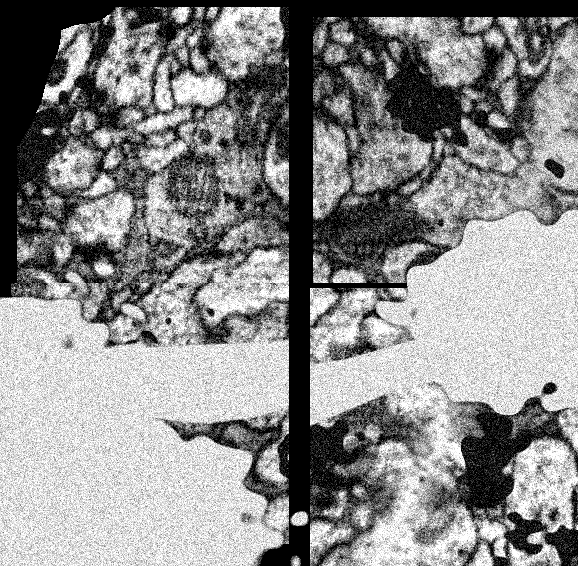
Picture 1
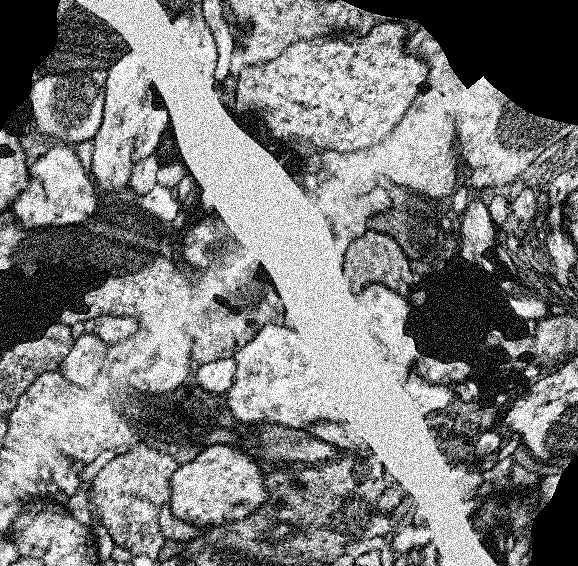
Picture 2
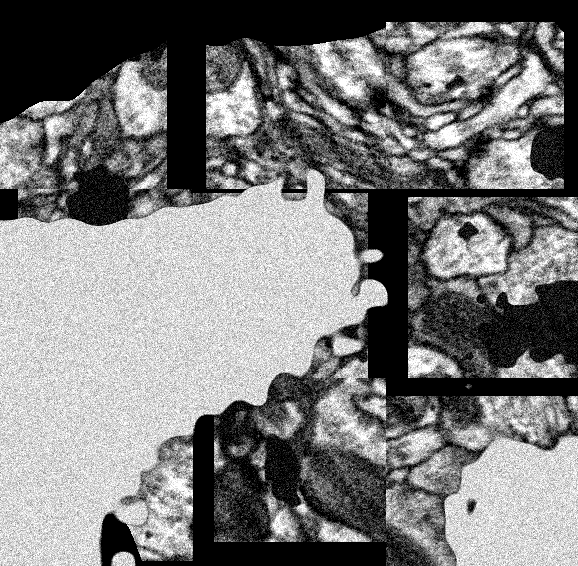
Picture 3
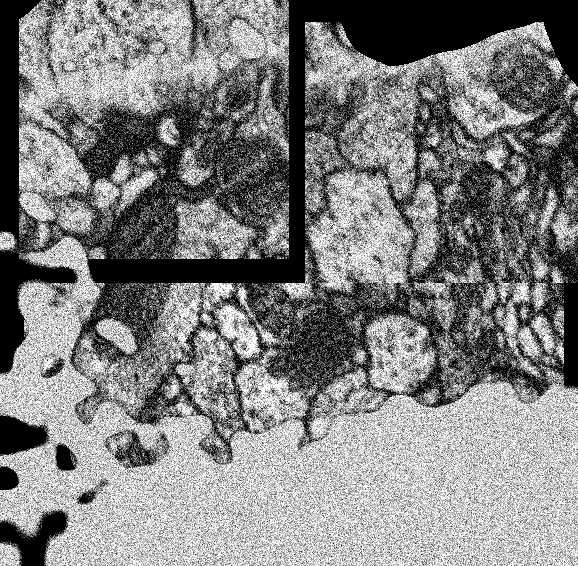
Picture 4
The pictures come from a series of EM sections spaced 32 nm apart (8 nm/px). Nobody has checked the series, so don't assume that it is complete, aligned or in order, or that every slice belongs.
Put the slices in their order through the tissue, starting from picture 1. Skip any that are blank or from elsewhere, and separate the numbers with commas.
1, 2, 4, 3

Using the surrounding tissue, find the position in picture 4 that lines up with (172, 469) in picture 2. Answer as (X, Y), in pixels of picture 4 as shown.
(364, 376)

